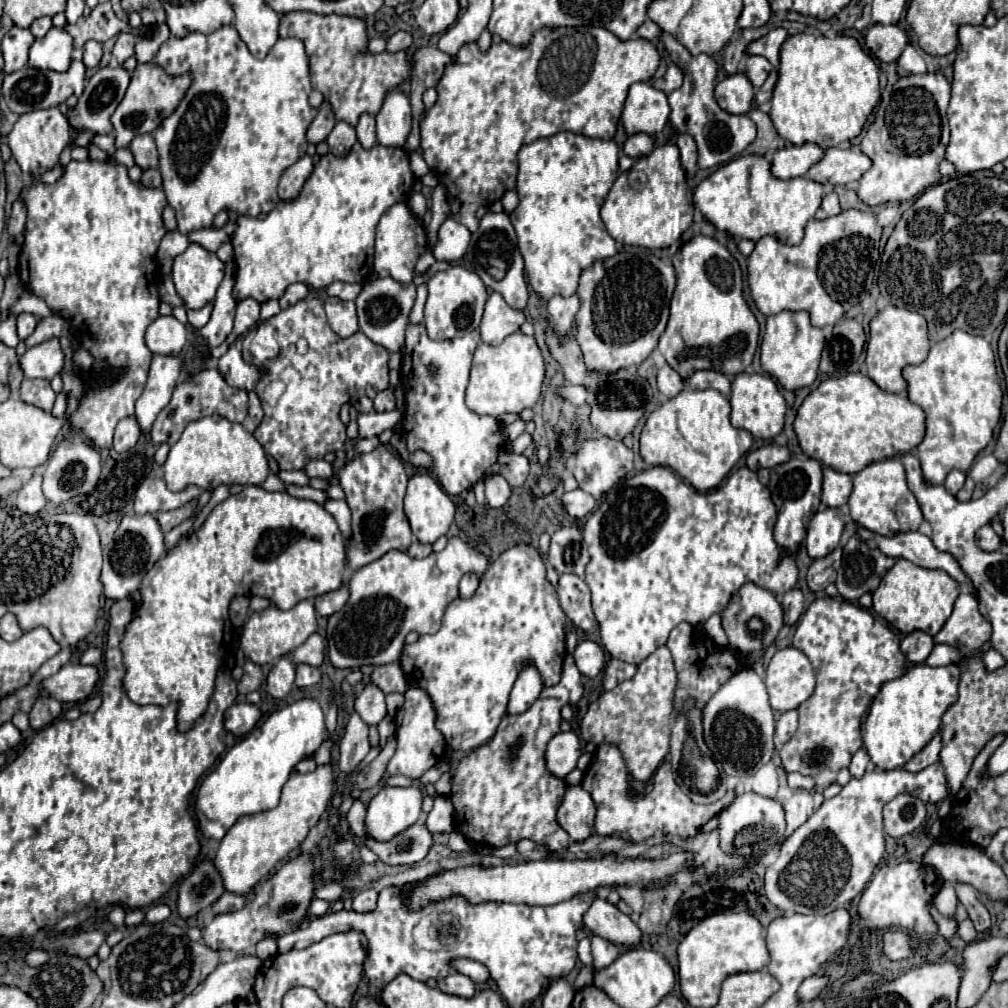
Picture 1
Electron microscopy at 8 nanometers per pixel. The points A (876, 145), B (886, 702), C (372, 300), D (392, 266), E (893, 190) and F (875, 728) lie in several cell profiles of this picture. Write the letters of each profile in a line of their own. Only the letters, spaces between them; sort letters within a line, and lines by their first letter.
A E
B F
C
D

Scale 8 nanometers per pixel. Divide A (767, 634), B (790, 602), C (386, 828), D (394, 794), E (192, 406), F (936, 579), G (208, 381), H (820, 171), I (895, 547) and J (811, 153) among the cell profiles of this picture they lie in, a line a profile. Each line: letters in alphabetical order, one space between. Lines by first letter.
A
B
C D
E G
F
H
I
J

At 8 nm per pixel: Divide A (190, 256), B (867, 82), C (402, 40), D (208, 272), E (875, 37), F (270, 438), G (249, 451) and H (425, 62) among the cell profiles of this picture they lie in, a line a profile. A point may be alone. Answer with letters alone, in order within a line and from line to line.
A D
B
C
E
F
G
H

